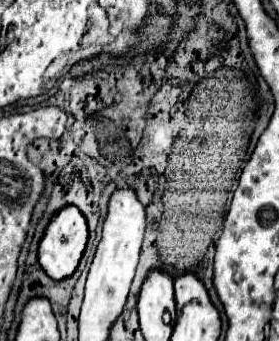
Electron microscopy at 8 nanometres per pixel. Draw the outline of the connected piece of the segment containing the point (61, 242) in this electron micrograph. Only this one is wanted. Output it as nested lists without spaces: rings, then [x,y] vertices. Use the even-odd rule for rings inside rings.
[[[65,206],[47,226],[39,244],[39,262],[53,280],[69,278],[85,252],[89,238],[87,222],[75,206]]]

